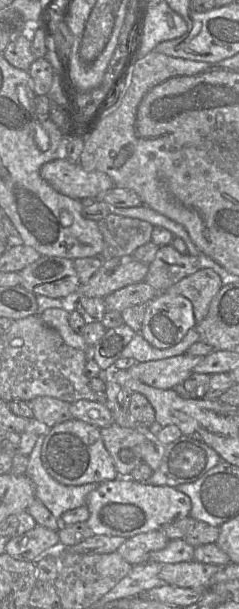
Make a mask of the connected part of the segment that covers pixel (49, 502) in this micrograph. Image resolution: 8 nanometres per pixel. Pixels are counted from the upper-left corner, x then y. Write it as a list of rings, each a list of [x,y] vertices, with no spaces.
[[[41,428],[41,435],[28,456],[26,474],[33,482],[36,499],[60,521],[66,511],[85,505],[90,492],[98,484],[64,485],[47,472],[41,460],[44,430]]]

